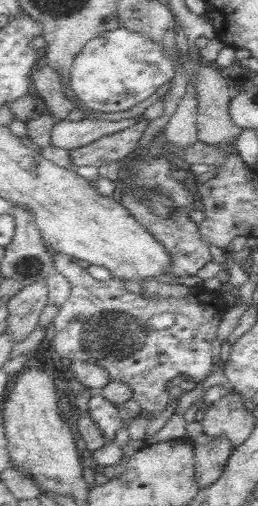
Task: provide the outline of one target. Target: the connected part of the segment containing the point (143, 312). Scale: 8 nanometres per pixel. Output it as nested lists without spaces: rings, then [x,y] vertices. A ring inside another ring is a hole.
[[[55,254],[53,258],[55,272],[61,273],[70,284],[69,296],[60,306],[59,314],[54,319],[55,350],[58,358],[69,358],[71,362],[87,361],[103,367],[109,373],[109,380],[125,381],[131,387],[132,398],[141,406],[142,414],[161,413],[169,404],[166,384],[175,376],[180,379],[189,377],[195,382],[204,380],[211,374],[213,368],[213,352],[211,343],[217,339],[217,330],[222,315],[228,310],[228,305],[220,297],[220,291],[211,291],[202,286],[189,287],[189,293],[182,298],[153,296],[147,298],[125,289],[124,281],[111,277],[106,281],[98,281],[91,277],[87,269],[75,264],[65,254]],[[163,313],[175,316],[175,324],[165,330],[153,330],[149,319]]]

